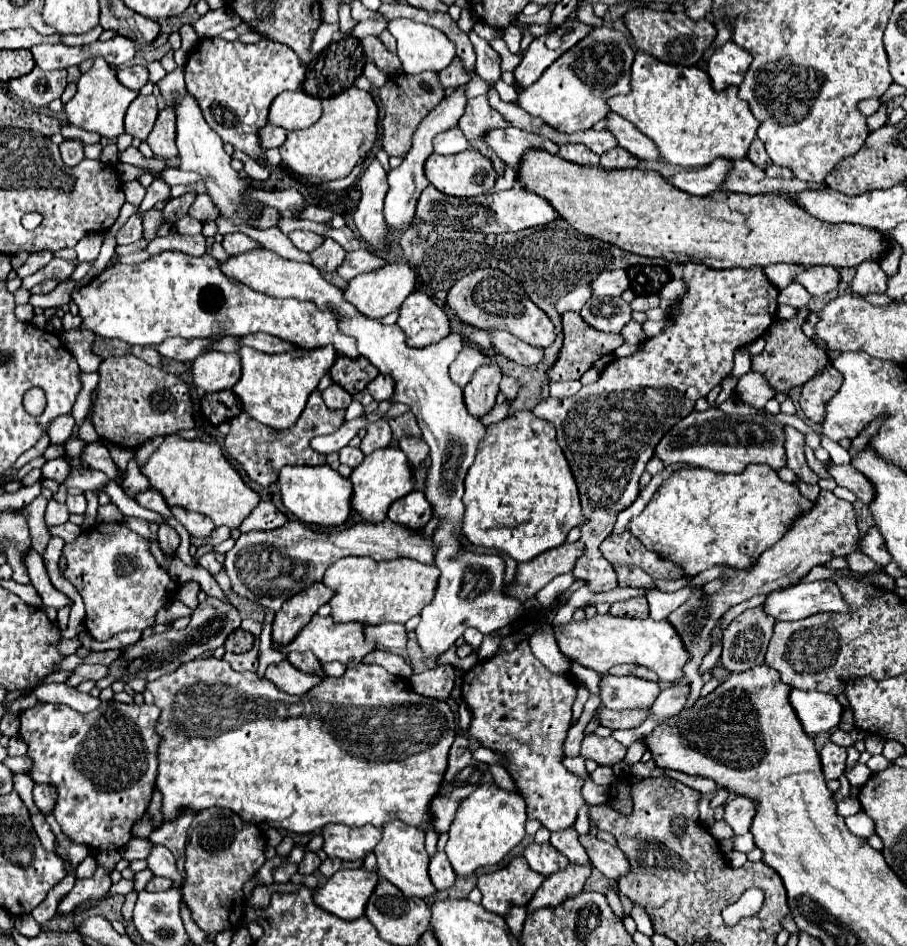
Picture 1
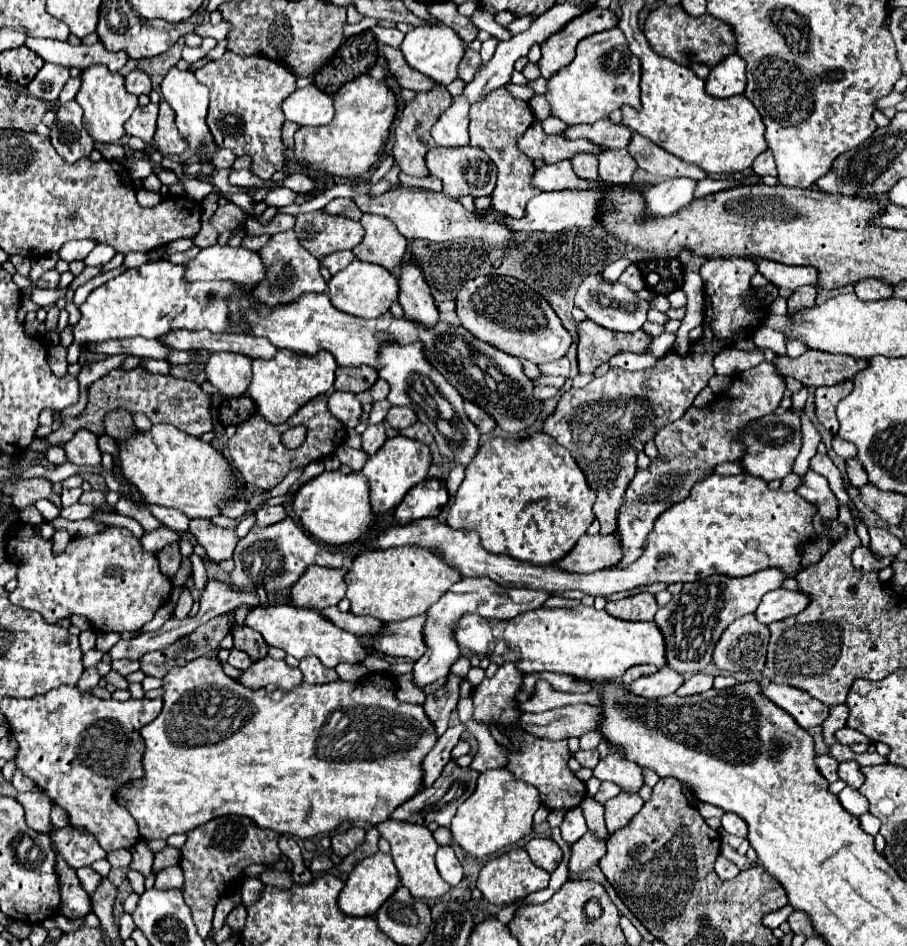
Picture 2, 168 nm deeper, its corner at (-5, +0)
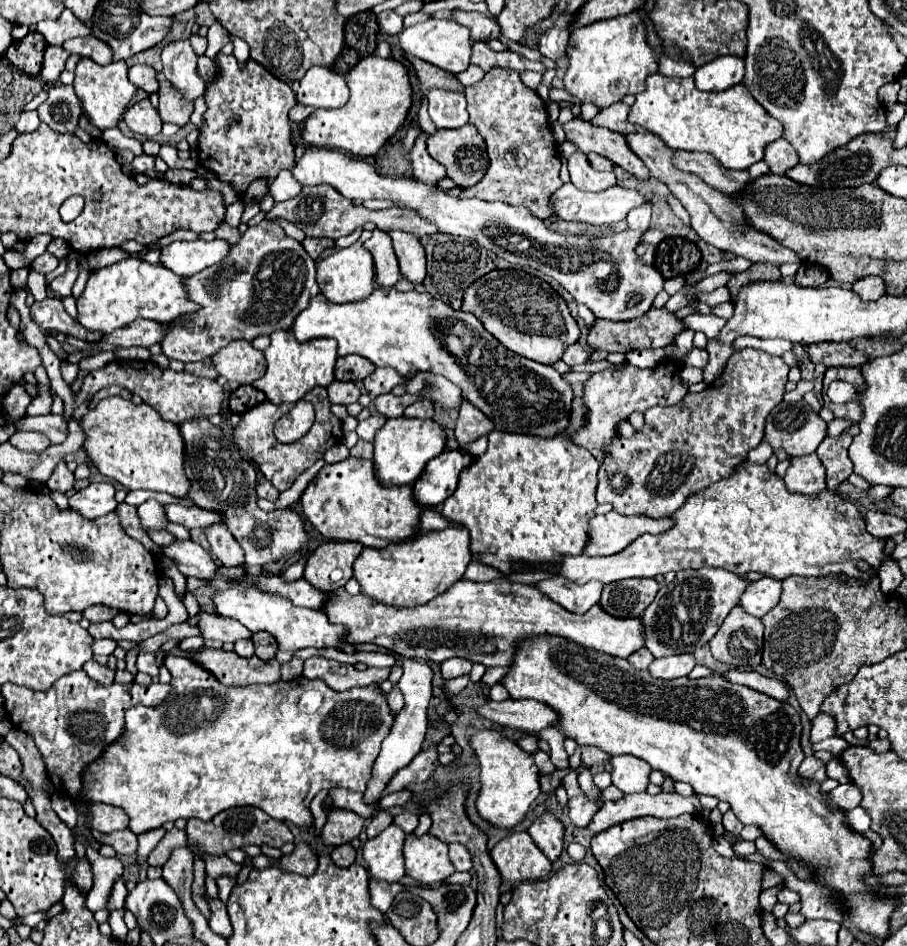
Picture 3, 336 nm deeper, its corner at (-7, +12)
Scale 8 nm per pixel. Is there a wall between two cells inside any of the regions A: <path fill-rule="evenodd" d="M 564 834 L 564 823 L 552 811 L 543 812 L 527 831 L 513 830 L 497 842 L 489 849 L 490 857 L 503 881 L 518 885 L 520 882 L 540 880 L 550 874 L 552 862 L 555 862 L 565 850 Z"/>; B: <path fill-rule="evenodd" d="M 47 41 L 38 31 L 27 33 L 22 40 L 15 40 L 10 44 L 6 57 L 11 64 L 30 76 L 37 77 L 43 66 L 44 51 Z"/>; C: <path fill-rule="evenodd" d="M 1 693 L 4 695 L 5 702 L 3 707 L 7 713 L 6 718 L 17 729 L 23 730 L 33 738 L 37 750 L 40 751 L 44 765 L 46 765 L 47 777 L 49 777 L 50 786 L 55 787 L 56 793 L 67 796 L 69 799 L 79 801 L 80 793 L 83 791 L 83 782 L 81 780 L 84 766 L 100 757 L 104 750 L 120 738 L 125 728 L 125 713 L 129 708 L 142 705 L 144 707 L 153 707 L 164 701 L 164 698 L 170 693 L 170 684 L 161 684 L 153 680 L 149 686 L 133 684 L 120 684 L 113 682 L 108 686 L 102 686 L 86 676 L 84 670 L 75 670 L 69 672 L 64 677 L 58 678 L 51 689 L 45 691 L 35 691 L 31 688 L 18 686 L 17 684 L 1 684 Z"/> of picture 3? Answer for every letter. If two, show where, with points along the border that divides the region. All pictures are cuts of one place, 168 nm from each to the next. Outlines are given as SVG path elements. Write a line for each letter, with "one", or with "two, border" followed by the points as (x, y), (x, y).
A: two, border (527, 831), (535, 845), (552, 861)
B: one
C: one

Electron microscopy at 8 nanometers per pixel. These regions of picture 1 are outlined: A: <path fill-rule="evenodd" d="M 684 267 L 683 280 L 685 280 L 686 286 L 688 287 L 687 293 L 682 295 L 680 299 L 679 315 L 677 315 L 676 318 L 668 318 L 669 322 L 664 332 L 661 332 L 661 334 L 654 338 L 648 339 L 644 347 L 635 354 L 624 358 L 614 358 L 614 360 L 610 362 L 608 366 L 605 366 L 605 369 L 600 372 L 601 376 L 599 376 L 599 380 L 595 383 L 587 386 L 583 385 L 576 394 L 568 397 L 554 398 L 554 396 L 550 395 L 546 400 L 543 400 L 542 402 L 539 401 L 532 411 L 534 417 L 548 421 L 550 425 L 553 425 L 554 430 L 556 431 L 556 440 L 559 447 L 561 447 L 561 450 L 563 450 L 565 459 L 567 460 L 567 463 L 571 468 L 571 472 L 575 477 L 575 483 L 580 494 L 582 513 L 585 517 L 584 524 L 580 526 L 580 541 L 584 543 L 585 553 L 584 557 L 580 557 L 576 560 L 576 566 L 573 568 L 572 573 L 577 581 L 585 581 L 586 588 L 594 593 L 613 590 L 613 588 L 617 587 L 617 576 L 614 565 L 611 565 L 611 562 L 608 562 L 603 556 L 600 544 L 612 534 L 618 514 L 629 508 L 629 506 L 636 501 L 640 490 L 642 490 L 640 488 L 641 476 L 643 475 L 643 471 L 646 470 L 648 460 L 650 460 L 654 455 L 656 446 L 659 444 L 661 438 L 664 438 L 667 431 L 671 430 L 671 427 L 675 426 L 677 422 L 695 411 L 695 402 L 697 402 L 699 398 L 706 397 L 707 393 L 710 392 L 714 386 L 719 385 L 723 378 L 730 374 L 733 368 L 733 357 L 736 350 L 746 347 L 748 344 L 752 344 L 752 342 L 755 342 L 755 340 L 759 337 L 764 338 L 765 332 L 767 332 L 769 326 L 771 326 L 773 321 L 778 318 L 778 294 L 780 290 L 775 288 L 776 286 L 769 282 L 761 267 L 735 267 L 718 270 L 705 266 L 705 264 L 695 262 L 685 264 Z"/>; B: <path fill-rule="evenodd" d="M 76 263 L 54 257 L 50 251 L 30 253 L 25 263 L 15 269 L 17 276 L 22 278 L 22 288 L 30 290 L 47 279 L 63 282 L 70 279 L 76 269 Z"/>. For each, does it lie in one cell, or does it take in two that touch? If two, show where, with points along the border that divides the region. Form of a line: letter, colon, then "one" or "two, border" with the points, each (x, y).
A: one
B: two, border (54, 257), (38, 269), (23, 280)

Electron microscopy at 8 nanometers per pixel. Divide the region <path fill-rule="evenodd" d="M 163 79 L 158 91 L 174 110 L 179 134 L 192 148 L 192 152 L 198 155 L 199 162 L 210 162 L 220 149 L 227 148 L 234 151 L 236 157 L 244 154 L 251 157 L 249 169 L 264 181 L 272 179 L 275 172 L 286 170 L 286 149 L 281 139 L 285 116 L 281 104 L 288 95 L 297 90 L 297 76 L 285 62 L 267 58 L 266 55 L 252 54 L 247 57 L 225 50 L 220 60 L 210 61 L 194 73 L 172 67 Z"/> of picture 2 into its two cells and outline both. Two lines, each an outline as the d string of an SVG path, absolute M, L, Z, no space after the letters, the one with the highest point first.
M225 50L224 56L220 60L217 59L215 61L208 62L205 66L200 67L199 70L196 70L196 72L194 72L194 75L196 79L198 79L198 82L204 84L206 87L209 88L209 107L206 122L208 128L210 128L210 132L212 133L216 145L218 145L220 149L231 149L232 151L234 151L236 157L242 157L244 154L251 157L252 164L249 169L256 176L259 176L264 181L272 179L273 174L275 174L275 172L278 172L280 170L286 170L286 149L281 139L281 128L284 125L285 116L281 109L281 104L282 101L288 97L288 95L292 94L294 90L297 90L297 76L296 74L293 74L293 70L291 70L290 66L287 66L285 62L278 61L277 59L267 58L266 55L252 54L249 55L249 57L247 57L246 55L235 54L235 52L231 50Z
M176 67L170 68L170 71L164 76L158 91L165 102L170 104L175 113L175 124L181 137L192 148L192 152L198 155L199 162L210 162L218 154L219 146L207 126L206 118L209 107L209 88L198 82L194 73L190 71L178 70Z

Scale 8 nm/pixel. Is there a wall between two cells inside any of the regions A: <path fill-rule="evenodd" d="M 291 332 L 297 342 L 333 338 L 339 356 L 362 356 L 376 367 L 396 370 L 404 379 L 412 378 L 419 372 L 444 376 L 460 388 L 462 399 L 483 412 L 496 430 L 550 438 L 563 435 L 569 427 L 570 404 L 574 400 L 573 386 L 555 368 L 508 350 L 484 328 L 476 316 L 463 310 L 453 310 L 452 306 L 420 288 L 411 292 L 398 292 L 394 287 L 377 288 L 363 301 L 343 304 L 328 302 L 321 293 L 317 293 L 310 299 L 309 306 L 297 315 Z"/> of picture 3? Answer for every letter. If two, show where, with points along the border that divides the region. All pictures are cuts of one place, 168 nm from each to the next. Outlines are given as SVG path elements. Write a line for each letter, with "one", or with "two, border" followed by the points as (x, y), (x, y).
A: one

